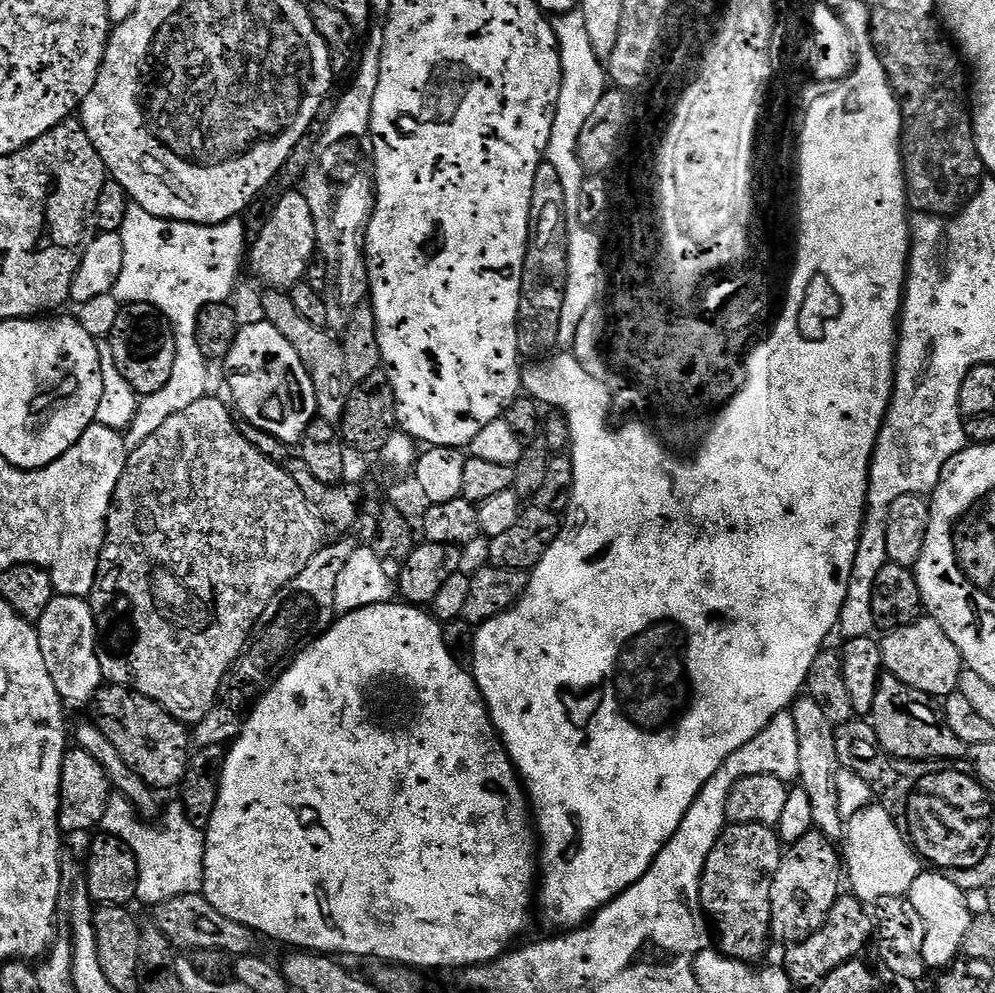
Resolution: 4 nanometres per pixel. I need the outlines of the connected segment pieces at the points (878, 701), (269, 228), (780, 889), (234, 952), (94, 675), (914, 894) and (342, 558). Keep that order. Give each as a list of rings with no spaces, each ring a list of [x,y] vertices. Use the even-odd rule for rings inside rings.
[[[884,674],[880,677],[878,694],[874,694],[870,723],[884,751],[899,761],[926,760],[935,762],[935,760],[944,760],[940,762],[956,762],[952,760],[963,761],[967,757],[969,745],[964,744],[962,738],[956,737],[954,730],[950,730],[950,726],[946,726],[943,707],[933,697],[922,694],[922,690],[914,690],[910,686],[898,682],[898,678],[893,676]]]
[[[303,191],[288,192],[272,208],[268,221],[260,228],[256,241],[250,244],[250,264],[260,280],[268,283],[272,290],[288,290],[293,284],[305,279],[307,264],[318,251],[314,214],[310,214],[310,202],[306,202]]]
[[[815,830],[798,838],[796,844],[783,849],[778,874],[770,882],[770,910],[772,936],[785,940],[791,946],[810,938],[824,925],[834,902],[840,899],[842,889],[842,856],[837,845]]]
[[[200,892],[182,894],[178,898],[170,898],[165,904],[155,909],[154,923],[159,926],[166,938],[178,950],[185,953],[202,950],[218,950],[233,958],[250,956],[257,951],[258,934],[252,928],[242,926],[242,922],[234,922],[234,918],[226,918],[226,914],[218,914],[214,906]]]
[[[53,595],[46,614],[38,622],[42,659],[46,661],[46,670],[54,678],[61,701],[91,701],[105,683],[100,665],[100,649],[96,646],[96,619],[91,603],[82,596]]]
[[[940,870],[921,871],[918,878],[914,878],[914,886],[908,891],[908,901],[918,910],[922,917],[926,938],[922,942],[922,958],[929,969],[947,969],[961,955],[966,938],[966,930],[970,930],[970,922],[974,915],[973,909],[968,909],[968,900],[964,892],[951,880],[951,875]]]
[[[340,538],[337,544],[325,543],[324,547],[310,558],[306,570],[294,578],[278,594],[274,594],[274,602],[266,606],[266,614],[256,624],[252,638],[244,653],[236,660],[235,666],[224,675],[220,694],[216,704],[191,729],[191,743],[197,749],[206,746],[228,746],[244,729],[244,721],[254,703],[263,696],[288,667],[293,664],[312,643],[337,619],[334,606],[334,590],[338,590],[338,574],[350,562],[352,555],[358,551],[358,544],[352,540]]]

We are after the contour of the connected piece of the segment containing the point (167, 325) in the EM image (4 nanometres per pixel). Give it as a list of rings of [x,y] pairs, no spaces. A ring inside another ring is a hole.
[[[125,304],[121,307],[110,333],[110,343],[114,350],[114,362],[122,370],[122,378],[130,382],[137,397],[143,398],[162,390],[174,374],[176,357],[176,336],[172,333],[172,323],[154,306],[149,304]]]

